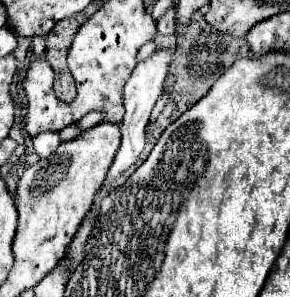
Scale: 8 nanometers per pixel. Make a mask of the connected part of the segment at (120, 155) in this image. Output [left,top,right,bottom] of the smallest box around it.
[105,50,171,182]

